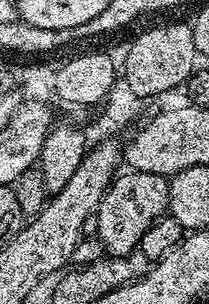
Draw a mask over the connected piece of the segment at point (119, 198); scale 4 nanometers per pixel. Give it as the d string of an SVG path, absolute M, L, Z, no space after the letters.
M126 170L110 182L95 216L98 219L96 238L105 246L106 255L130 255L141 245L143 233L169 209L169 179L146 171Z

